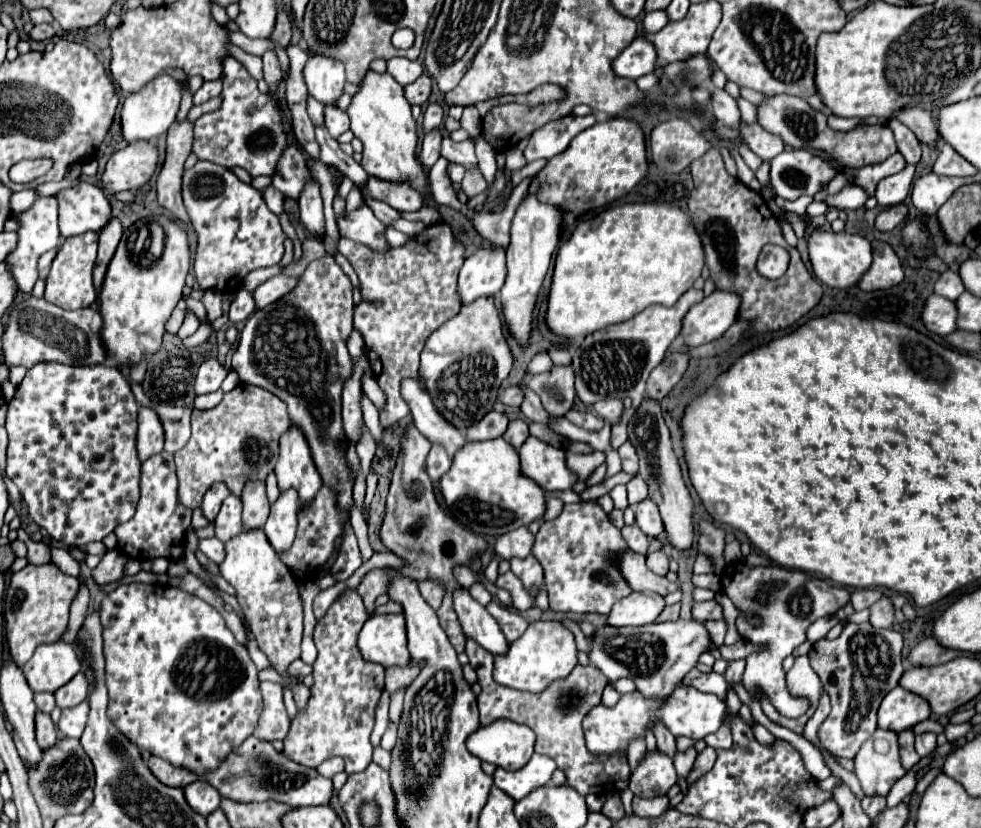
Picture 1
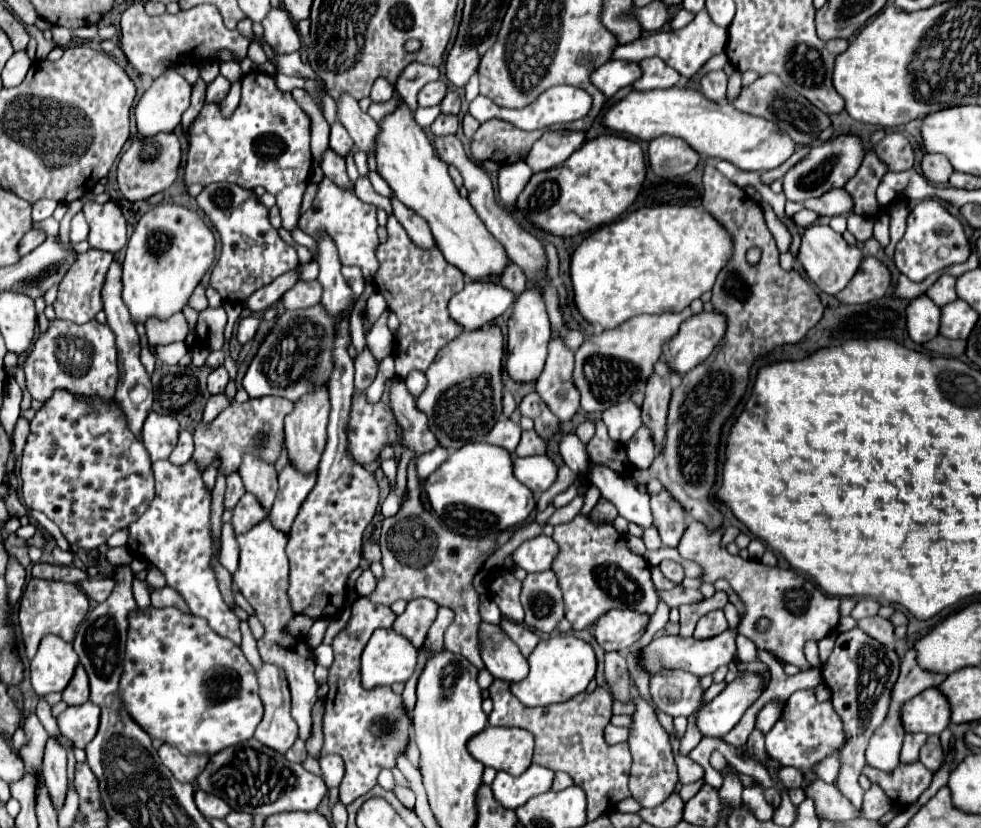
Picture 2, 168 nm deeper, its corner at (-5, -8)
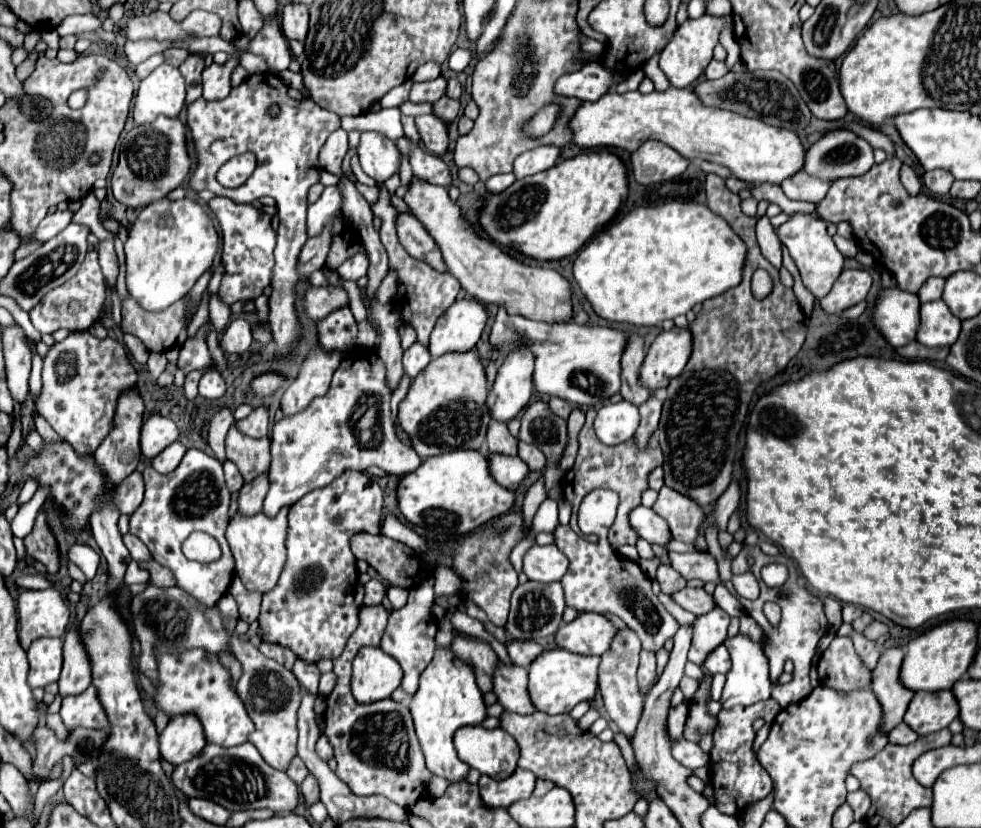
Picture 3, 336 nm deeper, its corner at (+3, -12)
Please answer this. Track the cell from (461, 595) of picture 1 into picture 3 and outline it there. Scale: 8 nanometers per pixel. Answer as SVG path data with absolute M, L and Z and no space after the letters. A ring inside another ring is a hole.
M498 661L492 677L492 691L498 697L498 703L512 713L534 713L534 705L530 705L530 697L526 697L526 681L528 671L520 665L506 665Z

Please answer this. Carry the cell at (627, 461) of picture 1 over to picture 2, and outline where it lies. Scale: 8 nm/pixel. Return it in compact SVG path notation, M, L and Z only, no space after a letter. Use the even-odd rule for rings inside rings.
M642 425L634 433L634 437L626 443L626 453L638 469L648 469L652 465L652 461L656 457L656 445L654 445L654 439L650 437L650 429L646 429L646 425Z

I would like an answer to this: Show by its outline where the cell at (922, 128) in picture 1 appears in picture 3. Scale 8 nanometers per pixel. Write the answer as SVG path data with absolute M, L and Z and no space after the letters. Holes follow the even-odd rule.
M934 169L934 171L926 171L922 175L922 181L934 195L946 195L950 191L954 177L950 177L950 173L946 173L944 169Z

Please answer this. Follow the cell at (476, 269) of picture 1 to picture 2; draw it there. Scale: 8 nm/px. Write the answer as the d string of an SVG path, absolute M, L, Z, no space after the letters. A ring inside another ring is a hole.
M472 281L448 303L450 317L462 331L476 331L490 325L514 301L514 293L496 281Z

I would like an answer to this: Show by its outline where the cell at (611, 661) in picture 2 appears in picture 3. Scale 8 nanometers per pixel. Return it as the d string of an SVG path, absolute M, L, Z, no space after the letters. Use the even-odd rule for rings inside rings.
M616 734L614 741L620 747L628 769L632 771L636 770L636 759L631 743L621 734Z

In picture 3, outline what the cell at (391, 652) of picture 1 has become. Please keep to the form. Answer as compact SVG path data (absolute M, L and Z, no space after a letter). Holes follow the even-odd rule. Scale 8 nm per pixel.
M362 647L352 663L354 697L358 703L374 703L390 697L402 683L402 669L382 647Z

